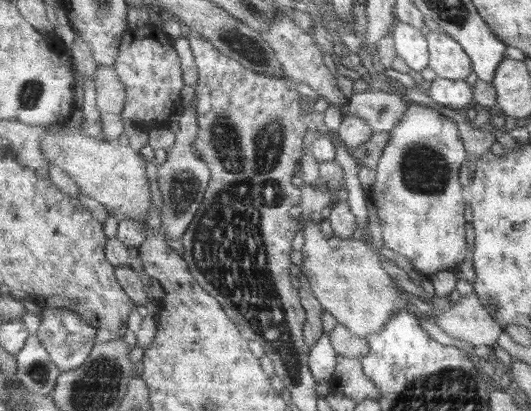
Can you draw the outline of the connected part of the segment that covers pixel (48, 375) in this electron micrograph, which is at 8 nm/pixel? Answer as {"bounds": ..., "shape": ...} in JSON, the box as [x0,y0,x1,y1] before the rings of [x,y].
{"bounds":[16,334,61,394],"shape":[[[37,334],[27,339],[16,360],[17,377],[24,388],[38,394],[50,394],[54,391],[61,370],[56,362],[53,362],[49,351]]]}

